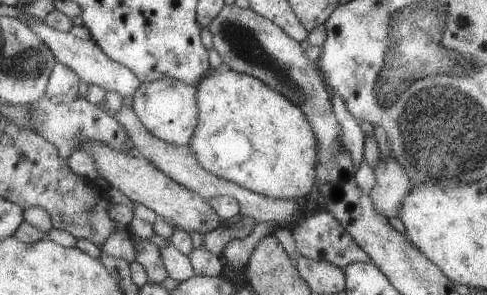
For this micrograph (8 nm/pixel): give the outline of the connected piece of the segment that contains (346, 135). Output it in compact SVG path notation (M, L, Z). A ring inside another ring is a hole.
M329 91L332 111L338 124L340 125L340 145L348 151L354 167L363 160L363 133L358 126L358 121L354 115L350 115L350 111L346 109L343 99L340 95Z

